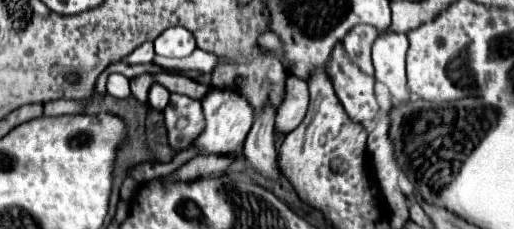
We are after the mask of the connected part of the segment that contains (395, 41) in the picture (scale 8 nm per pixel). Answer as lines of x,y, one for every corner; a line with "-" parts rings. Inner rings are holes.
377,36
371,48
375,78
391,90
395,106
401,106
401,102
411,98
405,86
407,46
407,36

